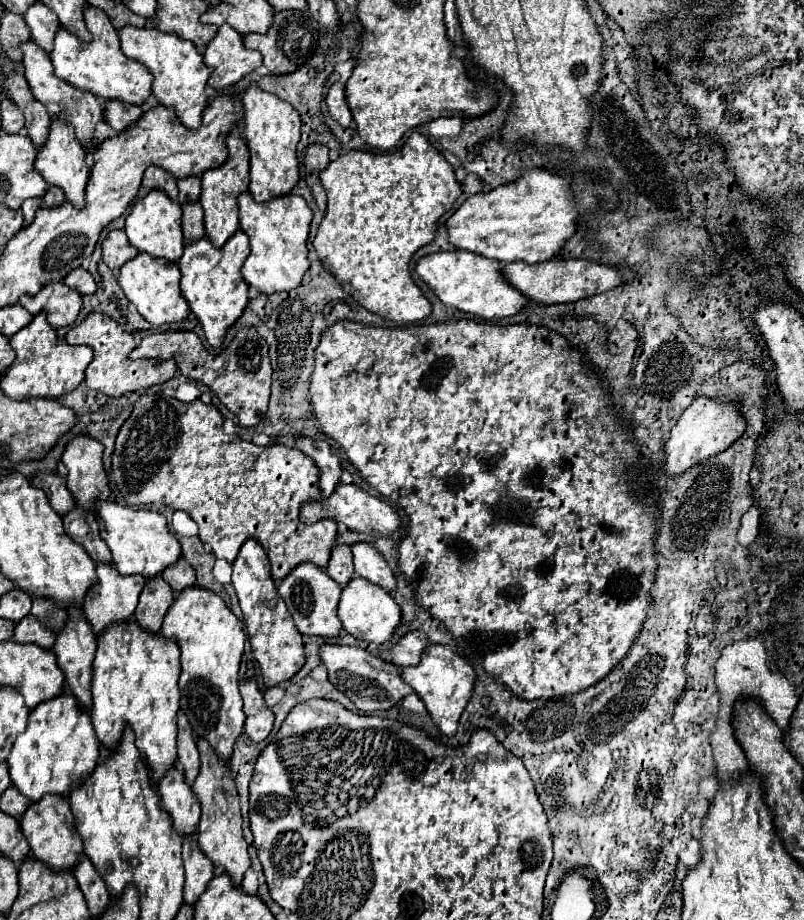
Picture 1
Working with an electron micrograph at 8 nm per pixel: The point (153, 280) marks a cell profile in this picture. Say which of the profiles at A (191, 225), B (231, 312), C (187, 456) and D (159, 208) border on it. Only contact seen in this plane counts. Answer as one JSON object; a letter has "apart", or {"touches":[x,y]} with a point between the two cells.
{"A":"apart","B":{"touches":[180,289]},"C":"apart","D":{"touches":[158,257]}}

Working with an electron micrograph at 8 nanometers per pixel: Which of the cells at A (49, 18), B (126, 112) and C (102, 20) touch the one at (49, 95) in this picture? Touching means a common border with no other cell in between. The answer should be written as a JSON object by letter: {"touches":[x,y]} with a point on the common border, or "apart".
{"A":{"touches":[39,45]},"B":{"touches":[103,109]},"C":{"touches":[70,83]}}

